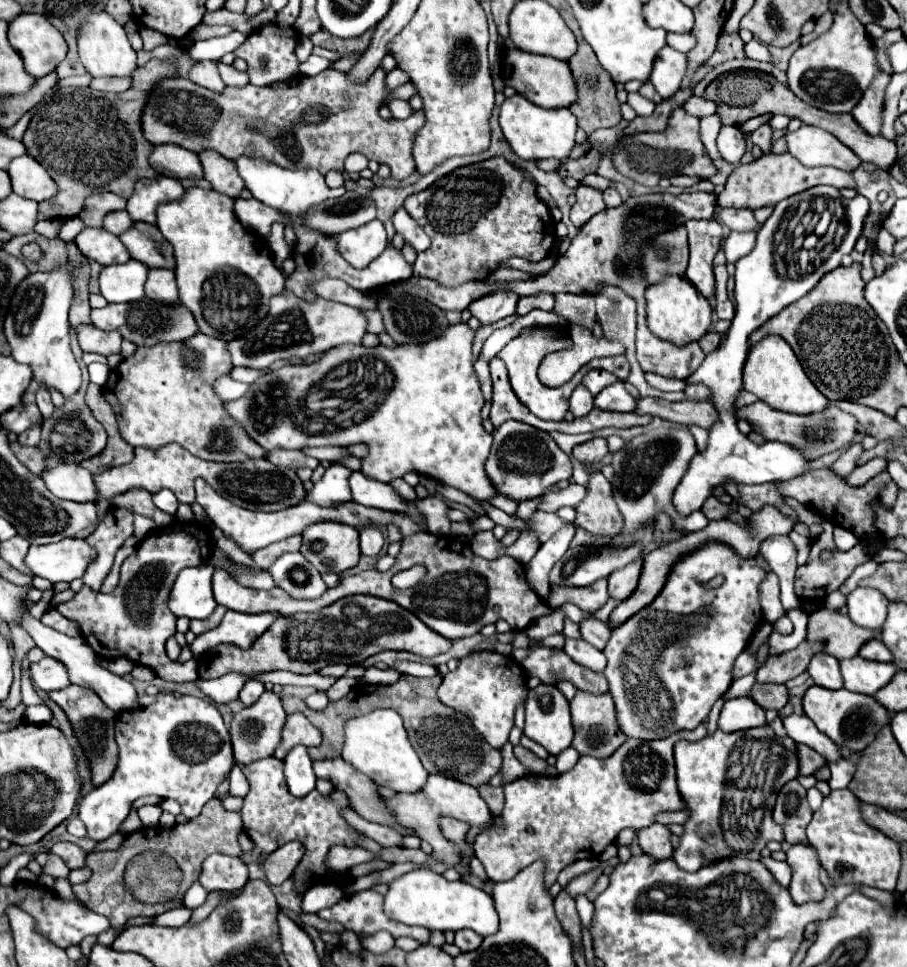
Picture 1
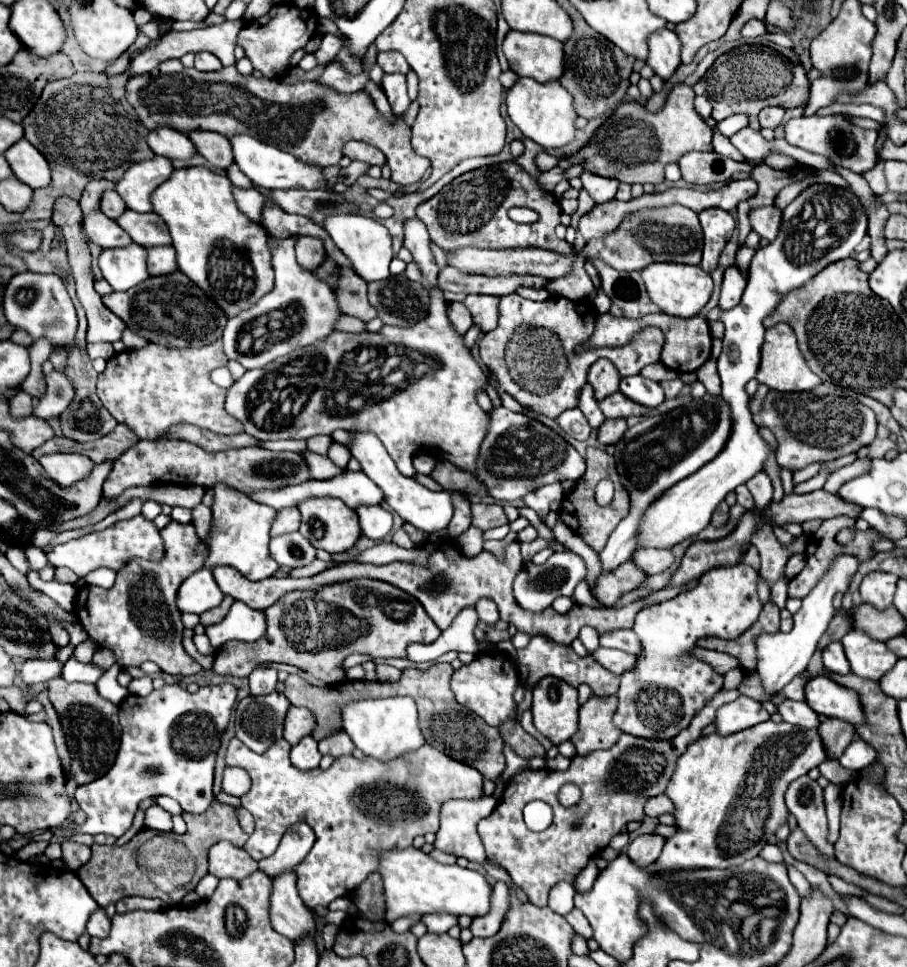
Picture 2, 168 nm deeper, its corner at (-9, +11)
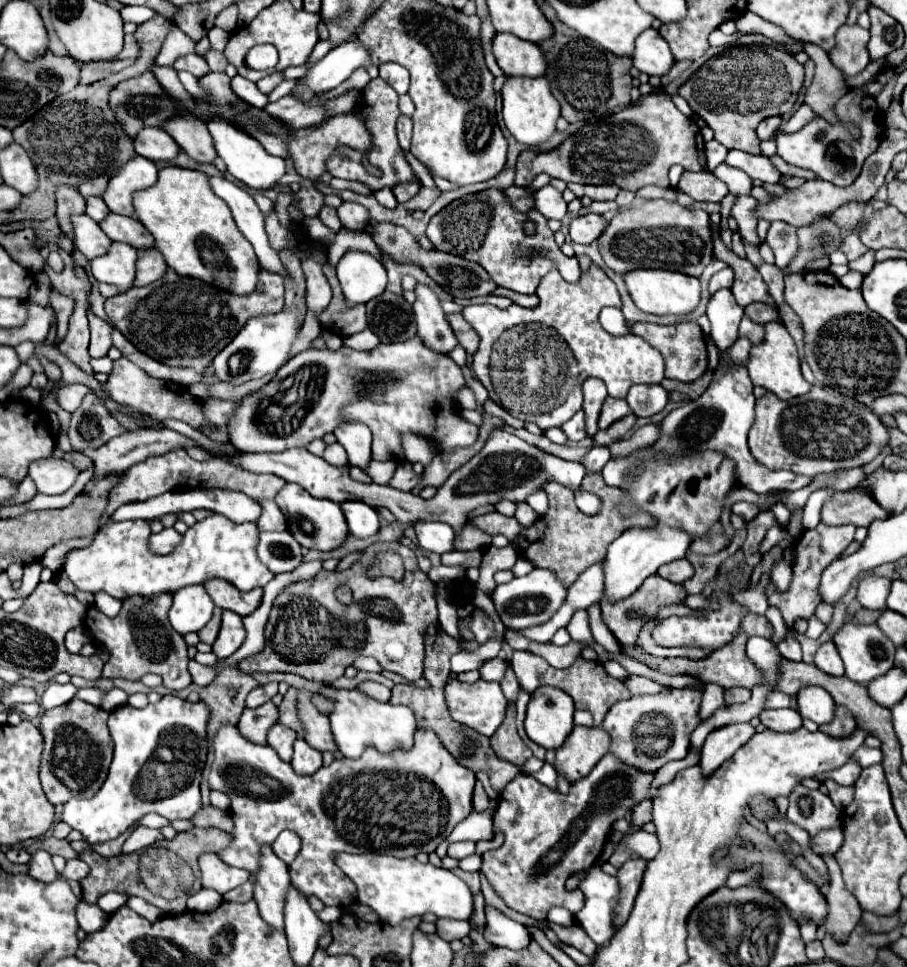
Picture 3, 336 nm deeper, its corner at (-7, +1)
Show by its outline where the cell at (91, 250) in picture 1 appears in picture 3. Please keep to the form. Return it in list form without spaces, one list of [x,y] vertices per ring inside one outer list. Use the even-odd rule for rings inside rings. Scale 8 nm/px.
[[[72,215],[72,227],[74,227],[74,247],[86,255],[86,259],[100,257],[108,251],[112,241],[108,235],[100,229],[100,225],[90,219],[88,215]]]

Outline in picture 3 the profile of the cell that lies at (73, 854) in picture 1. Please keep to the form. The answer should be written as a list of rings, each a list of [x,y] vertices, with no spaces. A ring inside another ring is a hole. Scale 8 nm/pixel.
[[[72,859],[66,863],[66,869],[64,869],[64,877],[70,881],[82,881],[86,875],[90,873],[90,867],[82,861],[82,859]]]

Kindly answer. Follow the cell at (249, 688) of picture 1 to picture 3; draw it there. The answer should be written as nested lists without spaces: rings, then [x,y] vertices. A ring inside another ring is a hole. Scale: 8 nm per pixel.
[[[268,683],[268,685],[260,685],[256,689],[252,689],[246,697],[246,707],[258,707],[266,701],[270,701],[274,695],[278,693],[278,685],[276,683]]]

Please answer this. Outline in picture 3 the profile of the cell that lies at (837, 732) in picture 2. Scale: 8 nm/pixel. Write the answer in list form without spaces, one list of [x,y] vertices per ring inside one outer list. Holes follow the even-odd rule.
[[[836,707],[834,719],[826,725],[820,725],[820,731],[830,735],[830,737],[848,737],[854,731],[856,723],[854,717],[850,715],[850,711],[846,711],[844,707]]]

